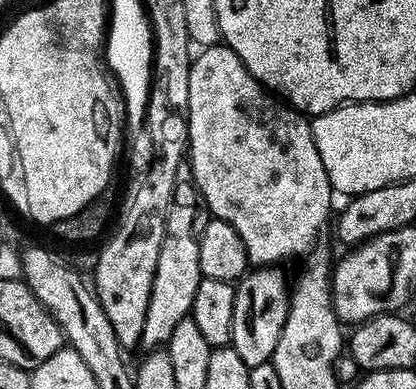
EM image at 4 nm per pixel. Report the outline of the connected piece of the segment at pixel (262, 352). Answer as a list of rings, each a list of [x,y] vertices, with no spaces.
[[[257,267],[235,285],[235,315],[231,315],[231,348],[250,369],[272,362],[283,323],[287,323],[291,285],[277,267]]]

